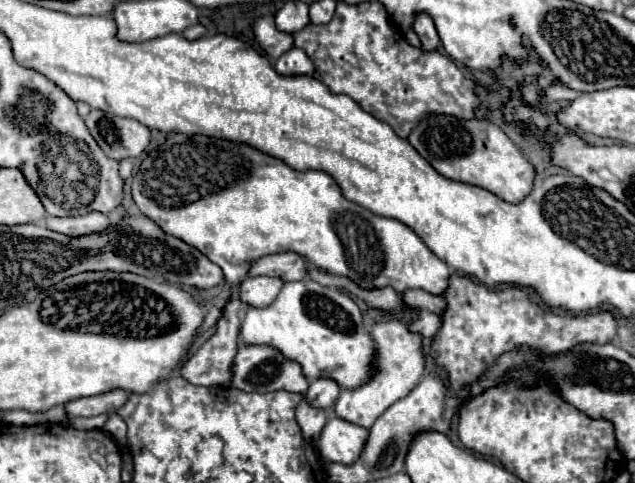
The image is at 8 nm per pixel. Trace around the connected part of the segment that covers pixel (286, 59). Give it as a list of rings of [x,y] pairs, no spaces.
[[[292,47],[290,51],[286,51],[276,63],[274,63],[274,69],[278,75],[284,75],[284,77],[294,77],[294,75],[308,75],[312,77],[314,75],[314,63],[308,59],[308,55],[302,51],[302,49],[296,49]]]

